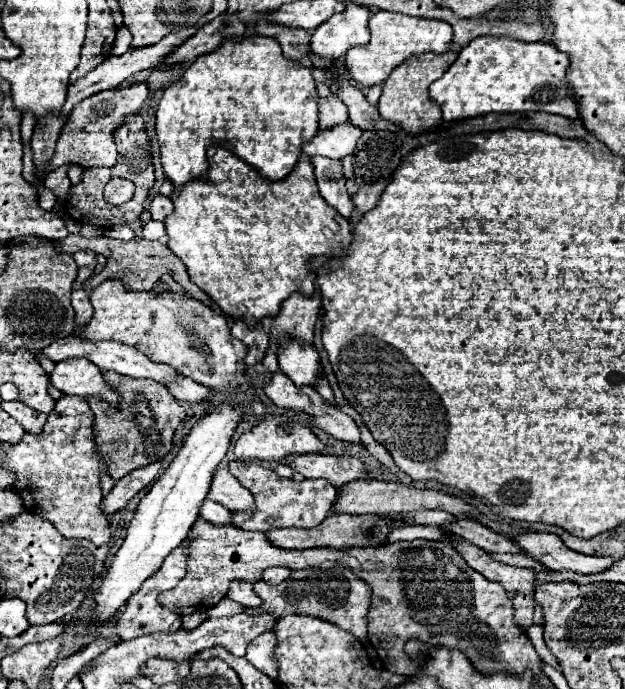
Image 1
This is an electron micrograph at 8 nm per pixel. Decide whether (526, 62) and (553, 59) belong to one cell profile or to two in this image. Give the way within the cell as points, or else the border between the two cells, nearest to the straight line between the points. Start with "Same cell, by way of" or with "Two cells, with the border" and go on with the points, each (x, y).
Same cell, by way of (539, 63)

